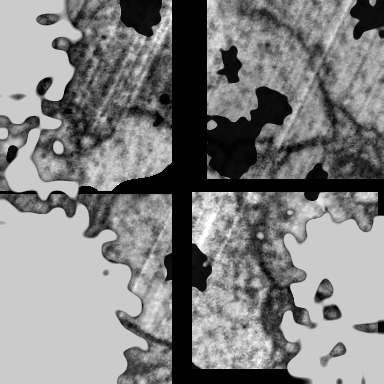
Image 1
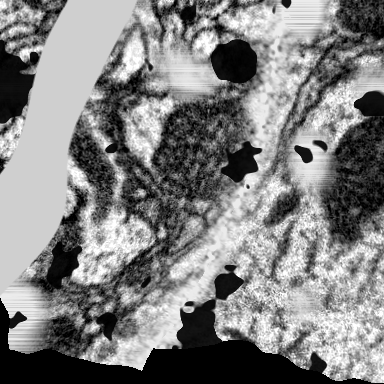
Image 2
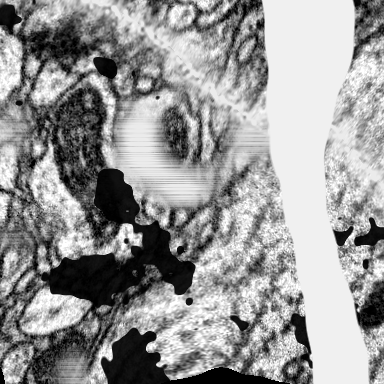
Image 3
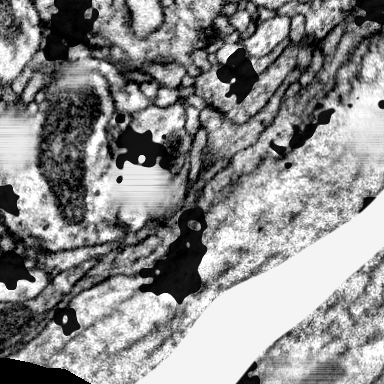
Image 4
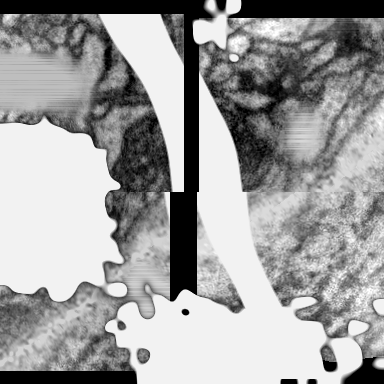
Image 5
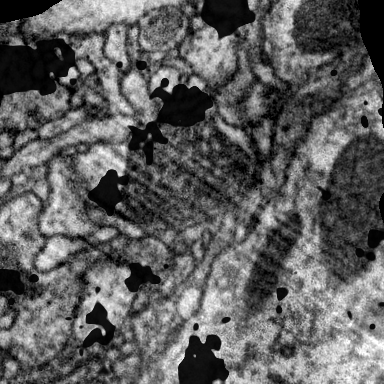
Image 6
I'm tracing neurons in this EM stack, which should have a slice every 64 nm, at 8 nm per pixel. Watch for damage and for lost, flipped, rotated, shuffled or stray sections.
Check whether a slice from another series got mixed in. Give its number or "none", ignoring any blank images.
1

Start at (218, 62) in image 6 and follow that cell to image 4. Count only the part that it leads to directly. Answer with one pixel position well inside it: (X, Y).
(267, 36)

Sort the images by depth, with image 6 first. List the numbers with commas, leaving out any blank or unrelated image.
6, 2, 5, 3, 4

